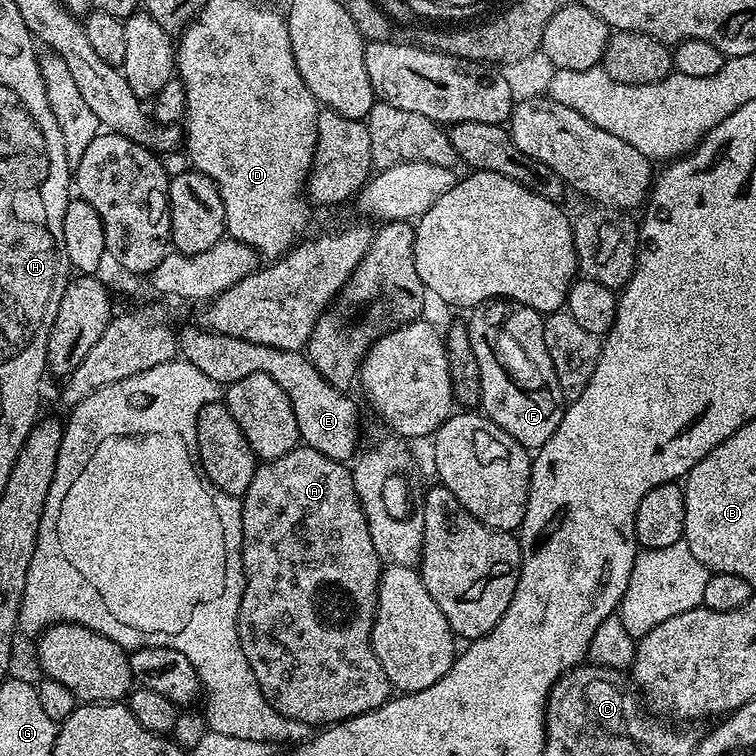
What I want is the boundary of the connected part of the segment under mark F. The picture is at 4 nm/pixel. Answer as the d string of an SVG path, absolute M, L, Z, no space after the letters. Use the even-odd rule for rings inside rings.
M474 317L466 320L470 334L470 346L474 346L474 358L478 358L478 374L480 375L480 404L483 415L493 420L498 427L506 430L510 438L514 438L523 448L538 450L558 430L558 422L562 422L566 401L564 396L526 396L526 390L520 392L520 384L514 388L506 382L500 372L500 364L496 362L496 350L492 342L484 342L484 330L476 328ZM518 390L518 396L516 396Z

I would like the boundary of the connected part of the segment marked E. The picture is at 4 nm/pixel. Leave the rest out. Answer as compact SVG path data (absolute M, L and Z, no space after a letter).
M186 326L178 332L179 355L184 360L198 367L202 374L221 386L233 384L250 374L269 374L290 398L290 406L294 406L294 422L298 422L300 440L307 447L326 454L326 458L341 462L351 461L357 455L361 447L360 412L356 409L355 402L348 392L340 392L336 387L330 386L303 351L259 346L258 343L218 335L194 326Z

